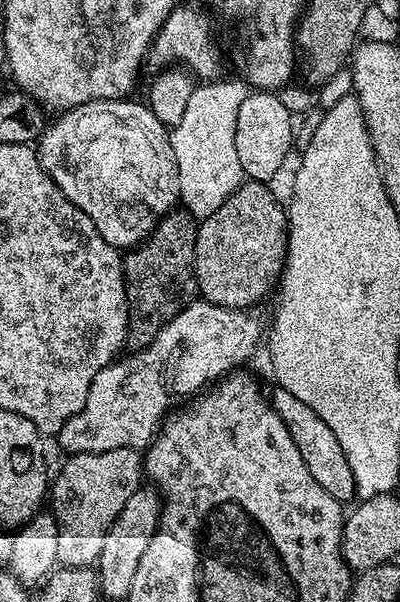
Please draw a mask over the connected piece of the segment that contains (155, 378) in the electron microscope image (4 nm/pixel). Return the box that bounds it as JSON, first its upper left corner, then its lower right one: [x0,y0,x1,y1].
[58,301,261,456]

